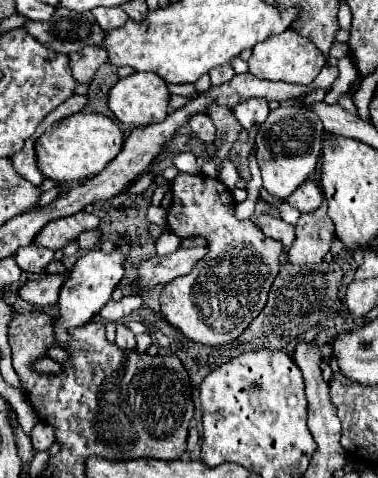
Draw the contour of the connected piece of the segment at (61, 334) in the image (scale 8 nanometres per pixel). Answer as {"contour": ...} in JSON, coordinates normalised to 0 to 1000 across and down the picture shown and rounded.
{"contour":[[[325,498],[325,502],[315,502],[304,510],[299,527],[278,531],[272,523],[251,519],[251,523],[235,523],[225,536],[214,536],[198,548],[188,573],[177,577],[172,594],[161,598],[161,615],[156,615],[156,649],[161,649],[161,661],[140,678],[146,682],[151,715],[161,724],[172,724],[183,715],[183,686],[220,682],[225,674],[235,674],[294,628],[294,615],[299,615],[304,598],[331,577],[331,544],[336,544],[341,523],[347,523],[347,506],[336,498]]]}

